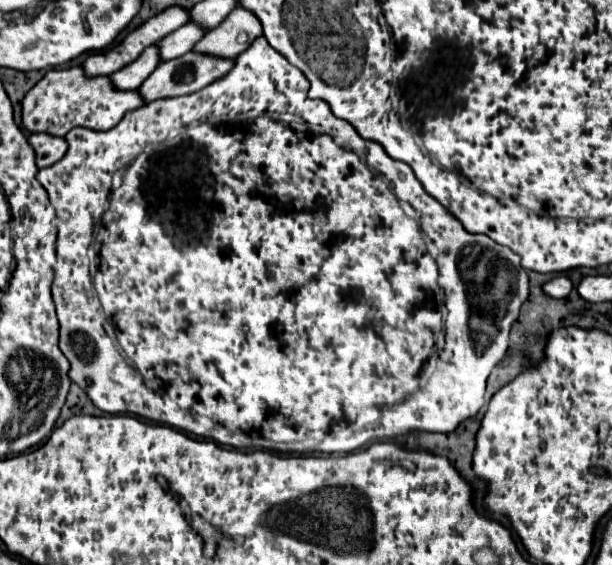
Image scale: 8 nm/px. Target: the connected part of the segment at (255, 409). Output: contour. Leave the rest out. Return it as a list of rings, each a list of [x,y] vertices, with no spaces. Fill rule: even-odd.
[[[264,36],[256,38],[244,54],[236,56],[234,62],[236,66],[226,76],[218,78],[216,82],[202,88],[200,92],[144,104],[124,114],[124,118],[106,132],[88,130],[88,128],[72,128],[64,136],[68,144],[66,154],[56,164],[38,170],[36,176],[40,184],[48,190],[50,204],[54,206],[56,218],[58,218],[52,300],[56,304],[56,314],[60,322],[60,350],[70,362],[72,382],[76,382],[82,390],[86,390],[92,402],[104,412],[138,414],[148,420],[154,420],[166,426],[170,424],[174,428],[192,432],[202,438],[210,438],[218,444],[232,446],[232,448],[348,454],[370,442],[372,418],[378,418],[372,422],[374,438],[394,438],[410,430],[452,432],[464,418],[474,416],[482,408],[486,380],[490,376],[490,370],[504,358],[508,350],[510,326],[518,318],[518,310],[522,302],[528,298],[528,276],[526,276],[526,270],[520,266],[520,258],[508,248],[492,242],[484,234],[468,234],[460,226],[460,222],[456,222],[448,214],[448,210],[440,208],[436,200],[428,198],[426,190],[420,186],[418,178],[414,176],[408,164],[400,160],[392,160],[380,144],[362,140],[356,134],[356,130],[352,130],[352,126],[348,126],[346,122],[334,120],[326,102],[310,100],[308,82],[304,74],[300,74],[296,66],[292,66],[282,54],[278,54],[266,42]],[[282,114],[288,114],[288,122],[278,118]],[[170,130],[180,130],[180,134],[174,138],[168,138]],[[328,130],[334,130],[338,134],[334,136],[324,134]],[[120,168],[126,168],[124,182],[122,182],[122,186],[126,188],[110,194],[112,176]],[[96,224],[100,224],[96,230],[96,252],[100,256],[100,266],[92,284],[88,246],[92,244],[92,238],[94,238],[92,234],[94,234]],[[498,262],[516,270],[516,288],[508,302],[506,314],[498,322],[498,332],[494,336],[480,336],[480,334],[474,334],[470,328],[470,304],[466,296],[466,285],[458,268],[468,268],[468,266],[472,268],[472,264],[474,268],[476,266],[482,268],[486,264],[496,266]],[[411,287],[421,287],[423,294],[426,295],[424,300],[418,300],[418,294],[411,294]],[[106,322],[118,330],[116,334],[118,344],[122,346],[126,356],[136,362],[136,368],[132,368],[120,356],[114,340],[104,330]]]

